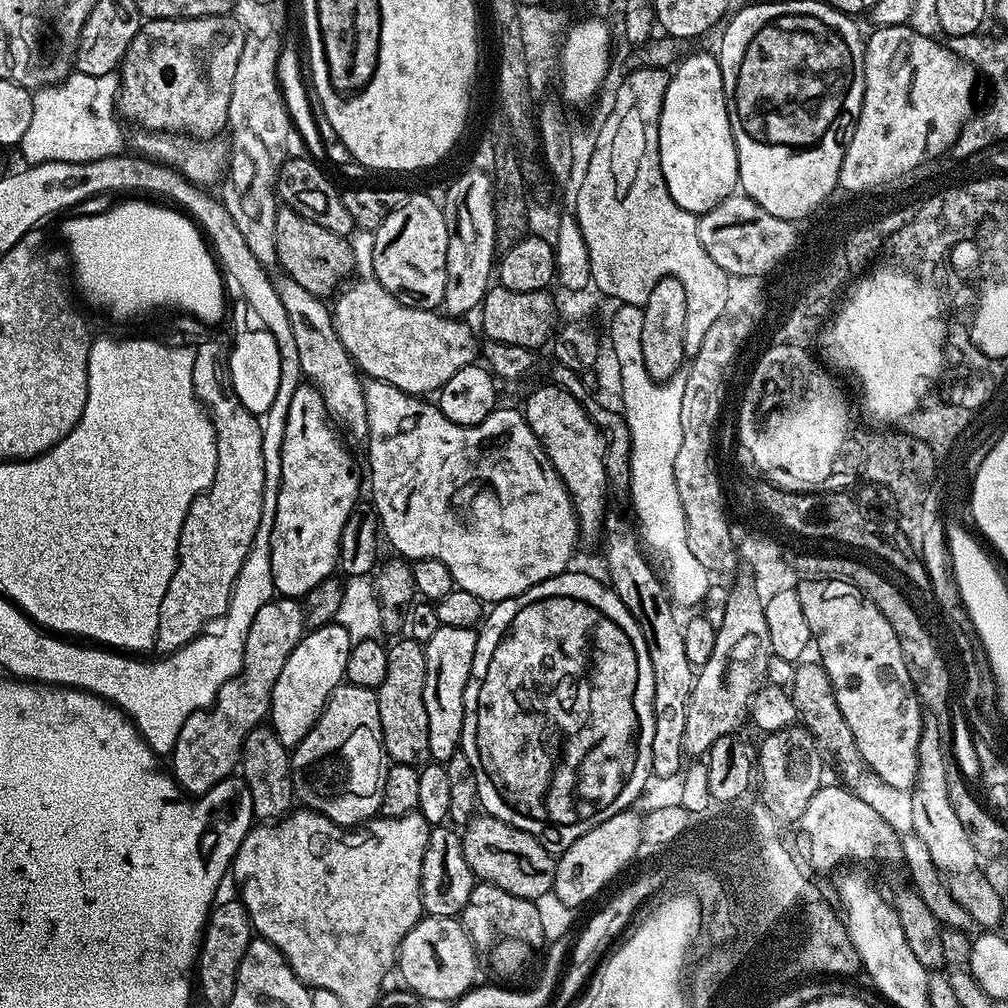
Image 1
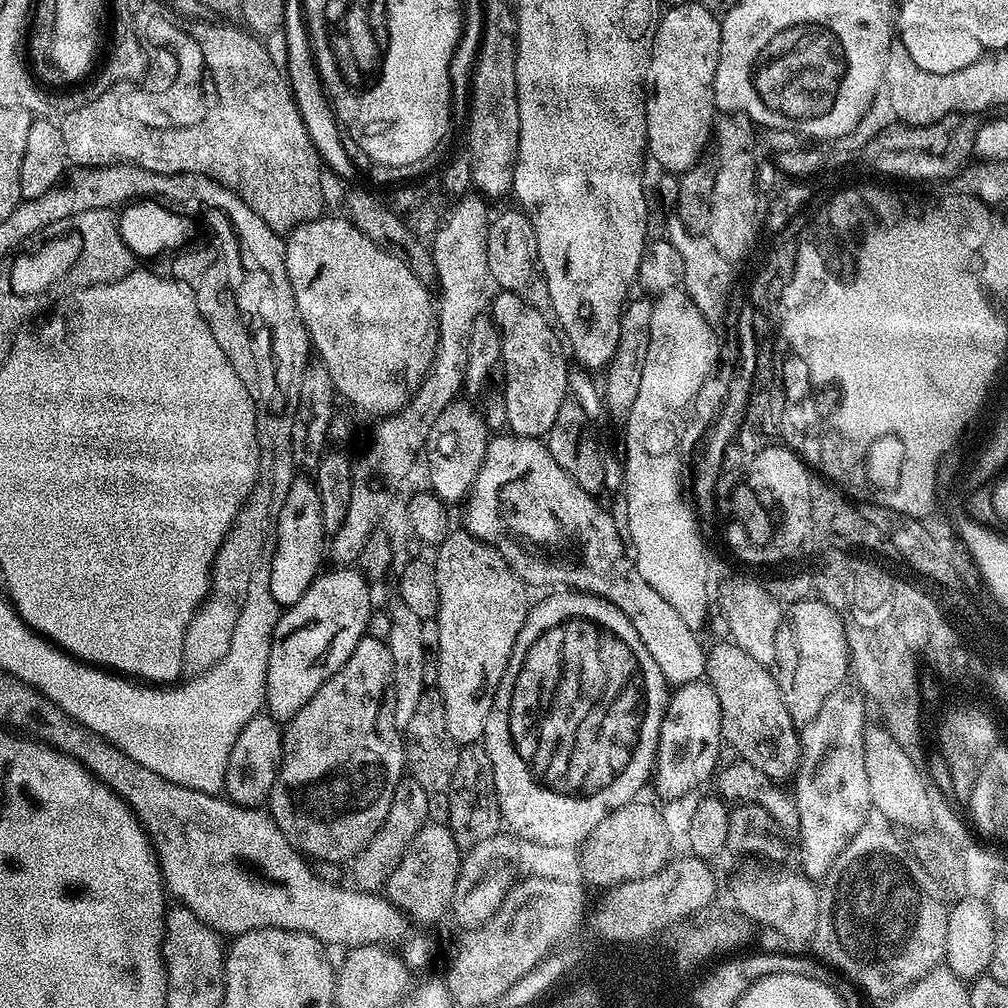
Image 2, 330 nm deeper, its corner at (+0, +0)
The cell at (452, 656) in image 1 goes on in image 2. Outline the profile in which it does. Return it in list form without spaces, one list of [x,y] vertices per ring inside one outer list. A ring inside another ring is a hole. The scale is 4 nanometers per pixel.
[[[467,530],[449,532],[435,552],[434,563],[440,587],[440,614],[436,620],[440,661],[436,667],[436,679],[440,697],[446,706],[446,730],[450,730],[450,738],[454,738],[458,746],[475,744],[483,737],[498,682],[506,670],[516,635],[528,617],[529,589],[494,549],[475,540]]]

